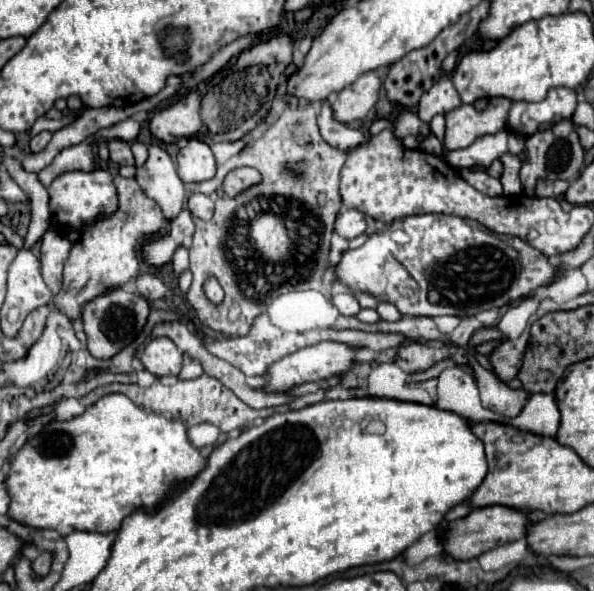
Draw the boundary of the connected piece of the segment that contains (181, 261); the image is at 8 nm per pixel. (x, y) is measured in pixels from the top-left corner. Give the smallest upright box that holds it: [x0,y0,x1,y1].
[173,248,189,278]

